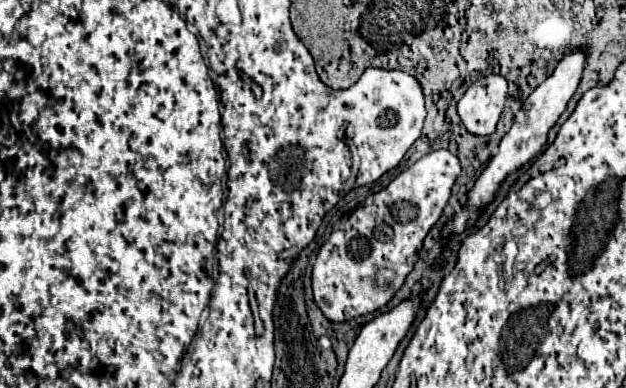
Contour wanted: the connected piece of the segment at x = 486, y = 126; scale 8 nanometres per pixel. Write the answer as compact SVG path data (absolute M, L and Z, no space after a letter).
M498 74L476 80L462 100L458 102L458 114L466 130L474 136L488 136L496 130L498 118L506 100L506 80Z

